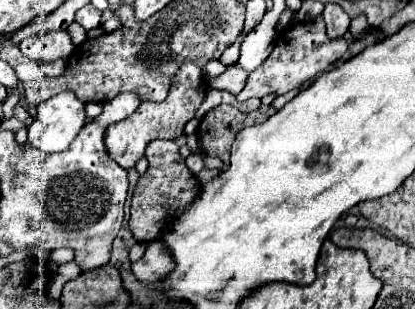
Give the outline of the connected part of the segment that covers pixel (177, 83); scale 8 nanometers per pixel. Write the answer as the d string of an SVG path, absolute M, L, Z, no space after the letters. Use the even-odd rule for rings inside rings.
M185 63L179 69L179 73L175 75L173 85L171 85L165 101L161 101L161 103L141 101L141 105L135 109L135 113L131 113L127 119L107 127L107 133L105 133L107 153L123 169L133 167L137 163L137 159L145 153L145 147L147 147L149 141L153 141L153 139L175 139L175 137L183 135L185 123L195 117L195 113L197 113L199 105L203 103L205 95L207 95L207 83L203 79L203 71L197 65Z

